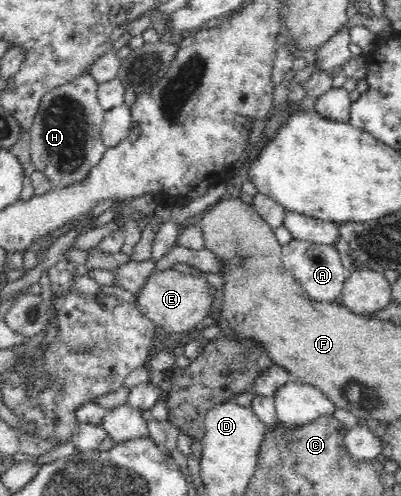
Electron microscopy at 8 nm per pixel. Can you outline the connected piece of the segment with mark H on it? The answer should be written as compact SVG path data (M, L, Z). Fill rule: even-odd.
M90 73L53 89L50 93L47 93L46 97L43 97L41 105L39 105L39 112L35 115L34 125L29 132L31 136L30 152L36 170L42 172L50 181L50 191L63 189L63 187L69 187L75 182L87 179L90 171L96 165L99 165L108 149L101 136L105 113L106 111L99 102L98 84Z

